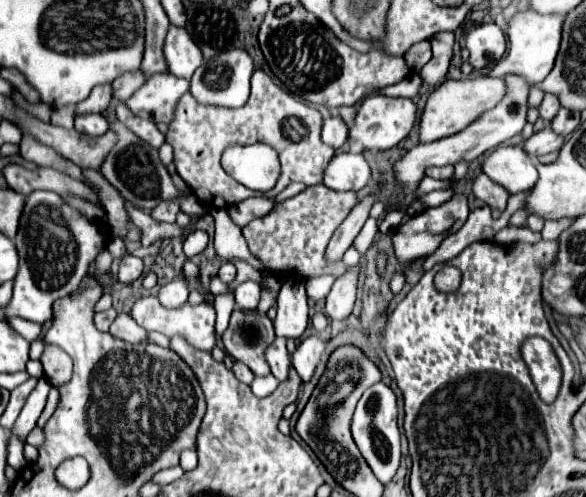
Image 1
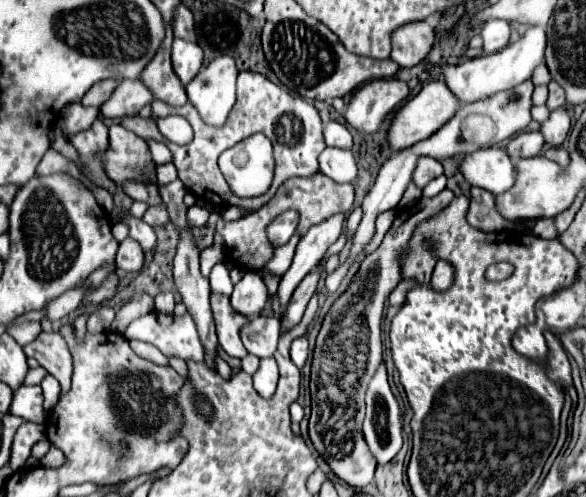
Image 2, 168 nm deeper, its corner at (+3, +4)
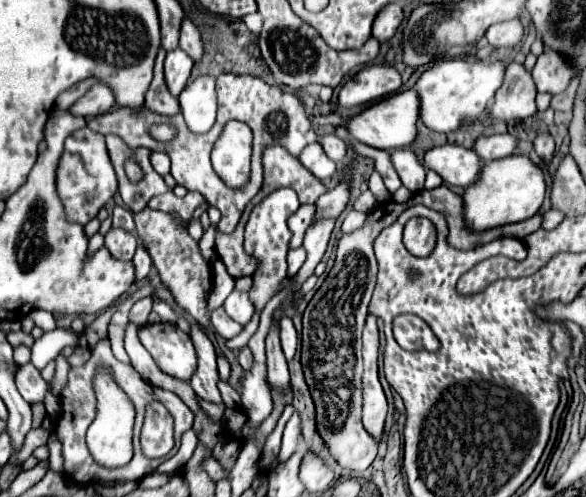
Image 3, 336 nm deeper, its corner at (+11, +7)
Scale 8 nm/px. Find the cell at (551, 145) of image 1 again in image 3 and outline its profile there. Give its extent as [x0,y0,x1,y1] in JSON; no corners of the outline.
[475,135,517,161]

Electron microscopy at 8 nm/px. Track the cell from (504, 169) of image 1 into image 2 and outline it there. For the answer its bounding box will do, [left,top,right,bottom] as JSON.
[461,146,517,196]

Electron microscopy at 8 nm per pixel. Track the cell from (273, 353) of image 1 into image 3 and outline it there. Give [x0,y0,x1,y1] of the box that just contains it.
[211,307,243,339]

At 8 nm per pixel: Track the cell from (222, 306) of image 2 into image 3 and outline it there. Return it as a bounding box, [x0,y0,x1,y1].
[133,207,213,329]

